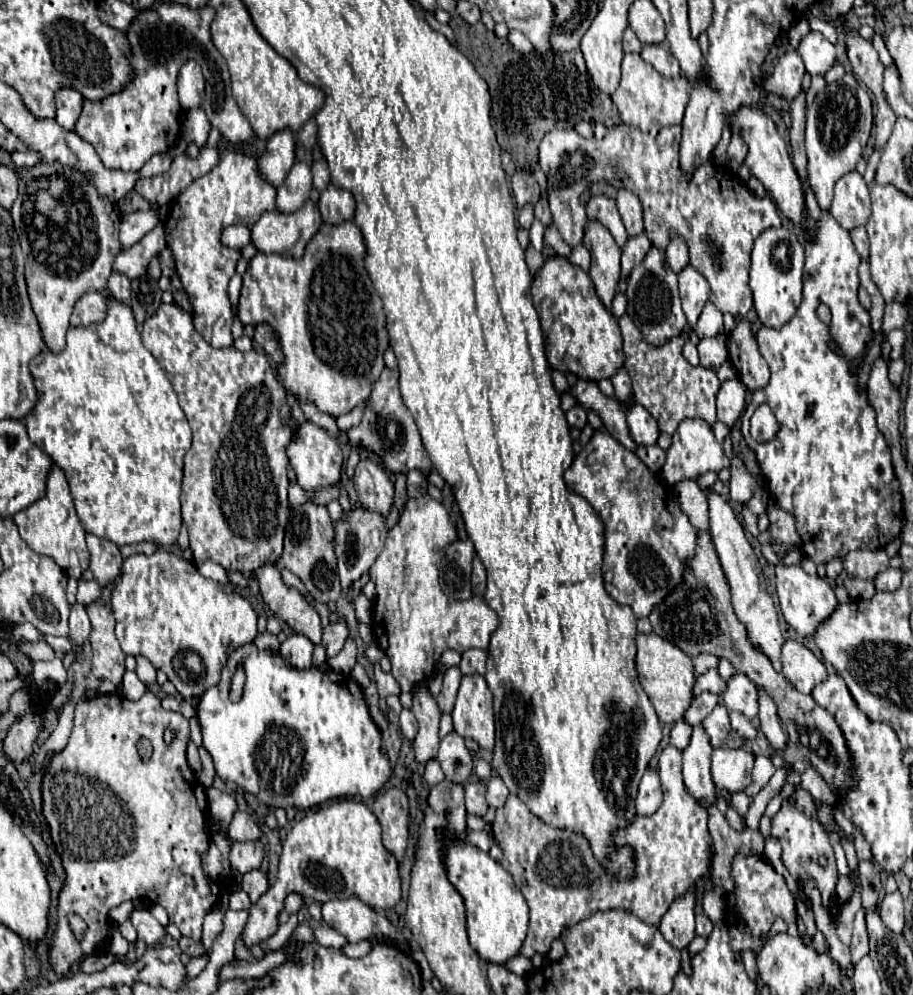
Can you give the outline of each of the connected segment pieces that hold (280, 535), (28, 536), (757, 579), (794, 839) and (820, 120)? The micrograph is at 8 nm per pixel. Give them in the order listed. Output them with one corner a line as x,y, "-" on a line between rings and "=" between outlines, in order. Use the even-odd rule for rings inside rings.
160,305
156,309
156,313
152,317
146,319
144,327
142,327
142,343
144,347
156,357
156,361
160,363
160,367
166,371
168,379
172,381
174,393
178,397
178,403
182,407
182,411
188,417
190,429
192,429
192,447
188,449
186,457
184,457
184,481
182,481
182,519
188,525
188,535
190,535
190,549
194,555
194,563
200,565
204,561
214,561
220,563
224,569
230,571
240,571
246,579
260,567
260,565
276,565
280,555
282,555
282,539
284,539
284,527
288,521
288,475
286,475
286,465
288,465
288,457
286,457
286,447
290,443
290,427
288,427
288,419
290,419
290,407
286,403
286,389
282,387
282,383
276,377
276,371
270,367
268,359
264,355
260,355
258,351
248,351
242,353
236,347
226,347
226,349
214,349
210,347
200,333
194,329
192,325
192,315
182,311
178,305
=
58,465
52,467
48,475
48,485
46,485
46,497
24,509
22,513
14,515
14,521
20,529
20,537
28,543
32,551
38,555
46,555
54,559
70,577
80,579
80,575
88,569
88,549
86,549
86,531
82,529
82,523
78,521
72,497
70,497
70,487
68,481
58,469
=
710,491
708,495
708,509
710,509
710,531
712,531
712,541
716,545
716,553
720,557
722,569
726,573
726,579
730,581
730,589
732,589
732,603
736,609
738,619
746,625
748,635
752,639
752,643
762,649
762,653
766,653
774,665
774,669
780,671
780,647
784,643
780,627
778,627
778,617
776,617
776,609
774,603
766,591
766,583
762,577
762,567
754,555
754,549
750,547
748,539
744,537
744,529
740,525
740,521
736,519
732,507
728,505
728,501
=
798,789
792,795
794,803
784,801
780,811
772,817
772,837
778,837
782,843
782,861
788,867
792,877
808,877
808,879
816,879
818,881
818,889
822,893
822,901
824,905
830,905
832,893
834,893
834,885
838,879
838,871
834,865
834,851
828,839
826,829
818,823
816,819
816,809
814,809
814,801
812,795
804,789
-
818,857
826,857
826,865
818,865
=
846,73
840,81
826,85
808,109
808,123
806,123
806,157
808,157
808,183
816,195
816,201
822,209
830,209
832,203
832,189
836,181
854,171
866,141
872,129
872,101
868,89
858,85
852,73

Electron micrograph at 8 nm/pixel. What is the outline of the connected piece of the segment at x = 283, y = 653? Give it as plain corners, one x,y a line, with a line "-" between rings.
294,633
280,645
278,653
288,665
294,665
294,669
312,669
312,647
310,639

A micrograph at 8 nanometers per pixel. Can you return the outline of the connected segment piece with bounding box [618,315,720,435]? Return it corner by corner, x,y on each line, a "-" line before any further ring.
622,315
618,319
622,339
624,339
624,367
630,373
632,379
632,391
636,397
636,403
644,405
658,421
658,427
662,433
674,435
676,427
684,419
704,419
708,425
716,423
716,393
718,393
718,377
712,369
692,367
682,357
682,339
690,337
690,327
684,327
684,331
666,341
664,345
656,347
644,341
640,329
634,325
634,321
628,315

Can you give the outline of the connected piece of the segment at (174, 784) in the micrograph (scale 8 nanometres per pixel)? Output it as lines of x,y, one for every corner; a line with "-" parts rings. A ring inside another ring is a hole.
146,691
138,701
128,701
122,695
100,695
94,701
76,703
74,729
68,745
62,753
52,757
42,781
44,817
52,829
54,845
66,869
66,887
60,893
58,903
58,927
50,947
50,963
58,975
66,975
82,959
82,955
94,955
106,947
110,929
108,911
122,901
144,899
162,905
180,929
180,933
200,943
202,921
206,913
218,905
220,893
230,889
230,883
224,879
220,885
220,881
206,877
206,873
202,871
200,841
202,855
208,851
210,845
210,831
204,819
204,815
208,813
208,805
206,797
200,797
198,803
198,797
194,793
196,777
186,761
188,741
188,719
182,713
162,709
160,699
152,691
-
166,727
176,731
176,739
172,741
172,745
166,745
162,739
-
140,737
146,737
154,747
148,763
140,763
140,755
136,749
136,741
-
70,913
80,915
88,927
82,939
74,939
74,933
70,931

